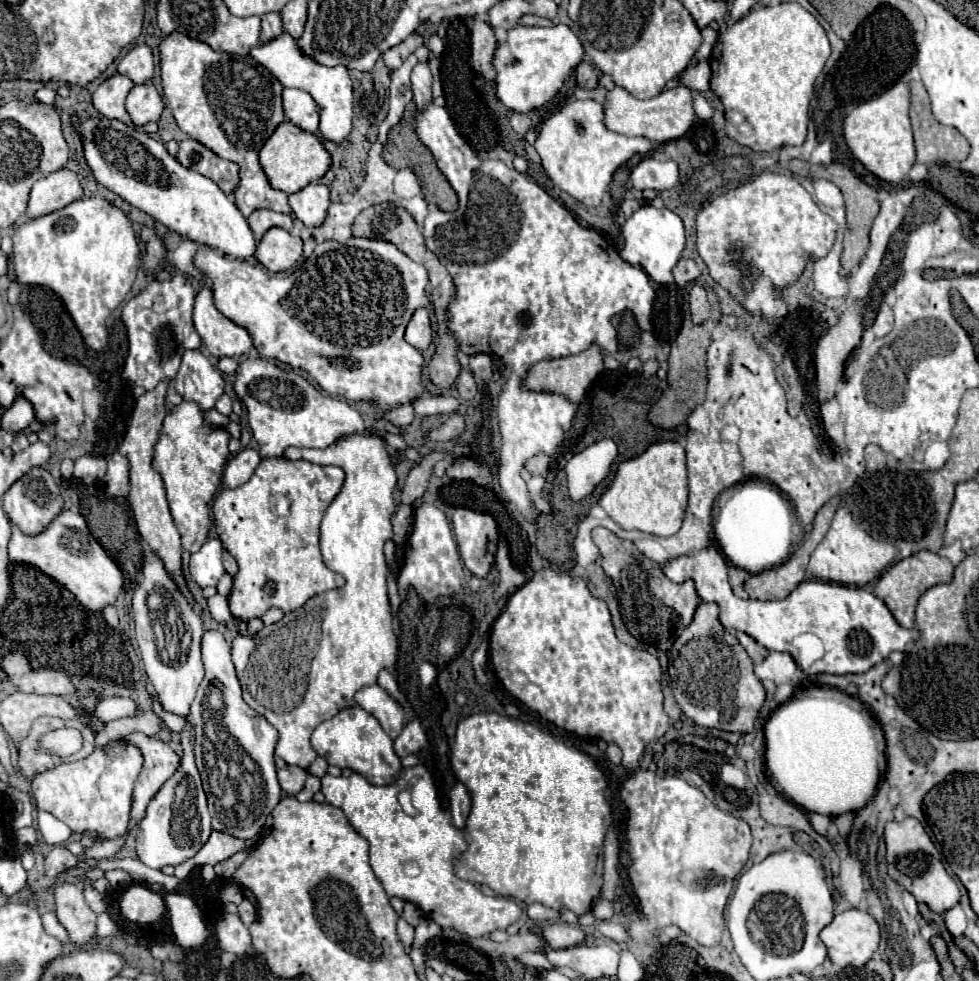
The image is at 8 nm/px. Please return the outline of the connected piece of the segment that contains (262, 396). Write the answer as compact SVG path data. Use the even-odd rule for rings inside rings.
M246 358L240 362L234 392L246 406L250 430L260 444L260 456L282 456L290 446L328 448L338 438L366 432L362 416L346 400L322 394L300 374L286 372L264 358Z

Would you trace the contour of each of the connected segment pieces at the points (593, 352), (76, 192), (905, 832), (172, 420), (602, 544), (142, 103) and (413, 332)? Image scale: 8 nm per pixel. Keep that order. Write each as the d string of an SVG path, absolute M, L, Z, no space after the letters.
M590 344L580 354L572 354L572 356L564 356L564 358L554 358L554 360L544 360L544 362L534 364L528 370L526 386L532 388L532 390L548 390L548 392L564 394L568 400L578 404L580 400L583 400L589 386L604 370L602 348L598 344Z
M70 170L52 172L50 176L44 176L42 180L34 182L26 208L26 220L34 220L50 212L56 212L68 206L70 202L80 200L82 196L84 192L74 172Z
M904 818L902 822L888 822L884 830L884 840L886 840L886 862L890 878L894 878L910 894L914 894L918 902L928 904L930 910L940 914L960 902L960 890L956 882L946 872L944 864L940 862L940 852L936 850L930 836L916 818Z
M182 402L166 414L162 436L156 444L154 468L160 472L174 524L182 536L182 546L188 552L198 552L210 530L210 502L218 492L222 472L228 458L230 434L224 428L206 428L204 416L196 404Z
M594 528L592 540L602 554L602 568L606 576L616 586L620 614L628 632L646 646L654 646L658 650L670 650L674 640L692 622L694 610L698 606L694 582L686 580L682 584L676 584L668 580L662 574L660 564L648 560L642 552L634 548L632 542L614 536L606 528Z
M148 84L134 86L126 98L126 112L132 118L134 126L144 126L146 122L156 122L164 110L164 102L156 88Z
M418 308L406 328L406 342L418 350L426 350L432 344L432 322L424 308Z

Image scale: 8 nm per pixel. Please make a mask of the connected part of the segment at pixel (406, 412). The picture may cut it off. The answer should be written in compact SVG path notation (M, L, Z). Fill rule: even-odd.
M406 404L406 406L402 406L402 408L390 410L384 418L386 418L390 424L394 424L394 426L408 426L408 424L414 420L414 410L412 410L410 404Z

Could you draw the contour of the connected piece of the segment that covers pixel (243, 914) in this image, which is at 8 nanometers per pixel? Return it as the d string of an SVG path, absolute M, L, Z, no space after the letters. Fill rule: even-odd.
M242 900L242 904L238 906L238 914L240 914L240 918L242 918L242 922L246 926L250 926L257 919L258 916L256 913L257 909L252 906L250 900Z

